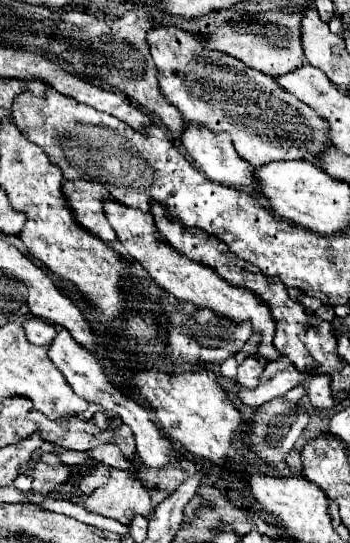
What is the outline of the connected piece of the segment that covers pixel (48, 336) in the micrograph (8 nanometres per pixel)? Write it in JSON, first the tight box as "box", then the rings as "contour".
{"box":[23,317,57,345],"contour":[[[29,317],[23,323],[23,327],[25,327],[25,333],[27,333],[27,339],[33,345],[49,345],[55,339],[55,335],[57,335],[55,327],[51,323],[39,319],[39,317]]]}

